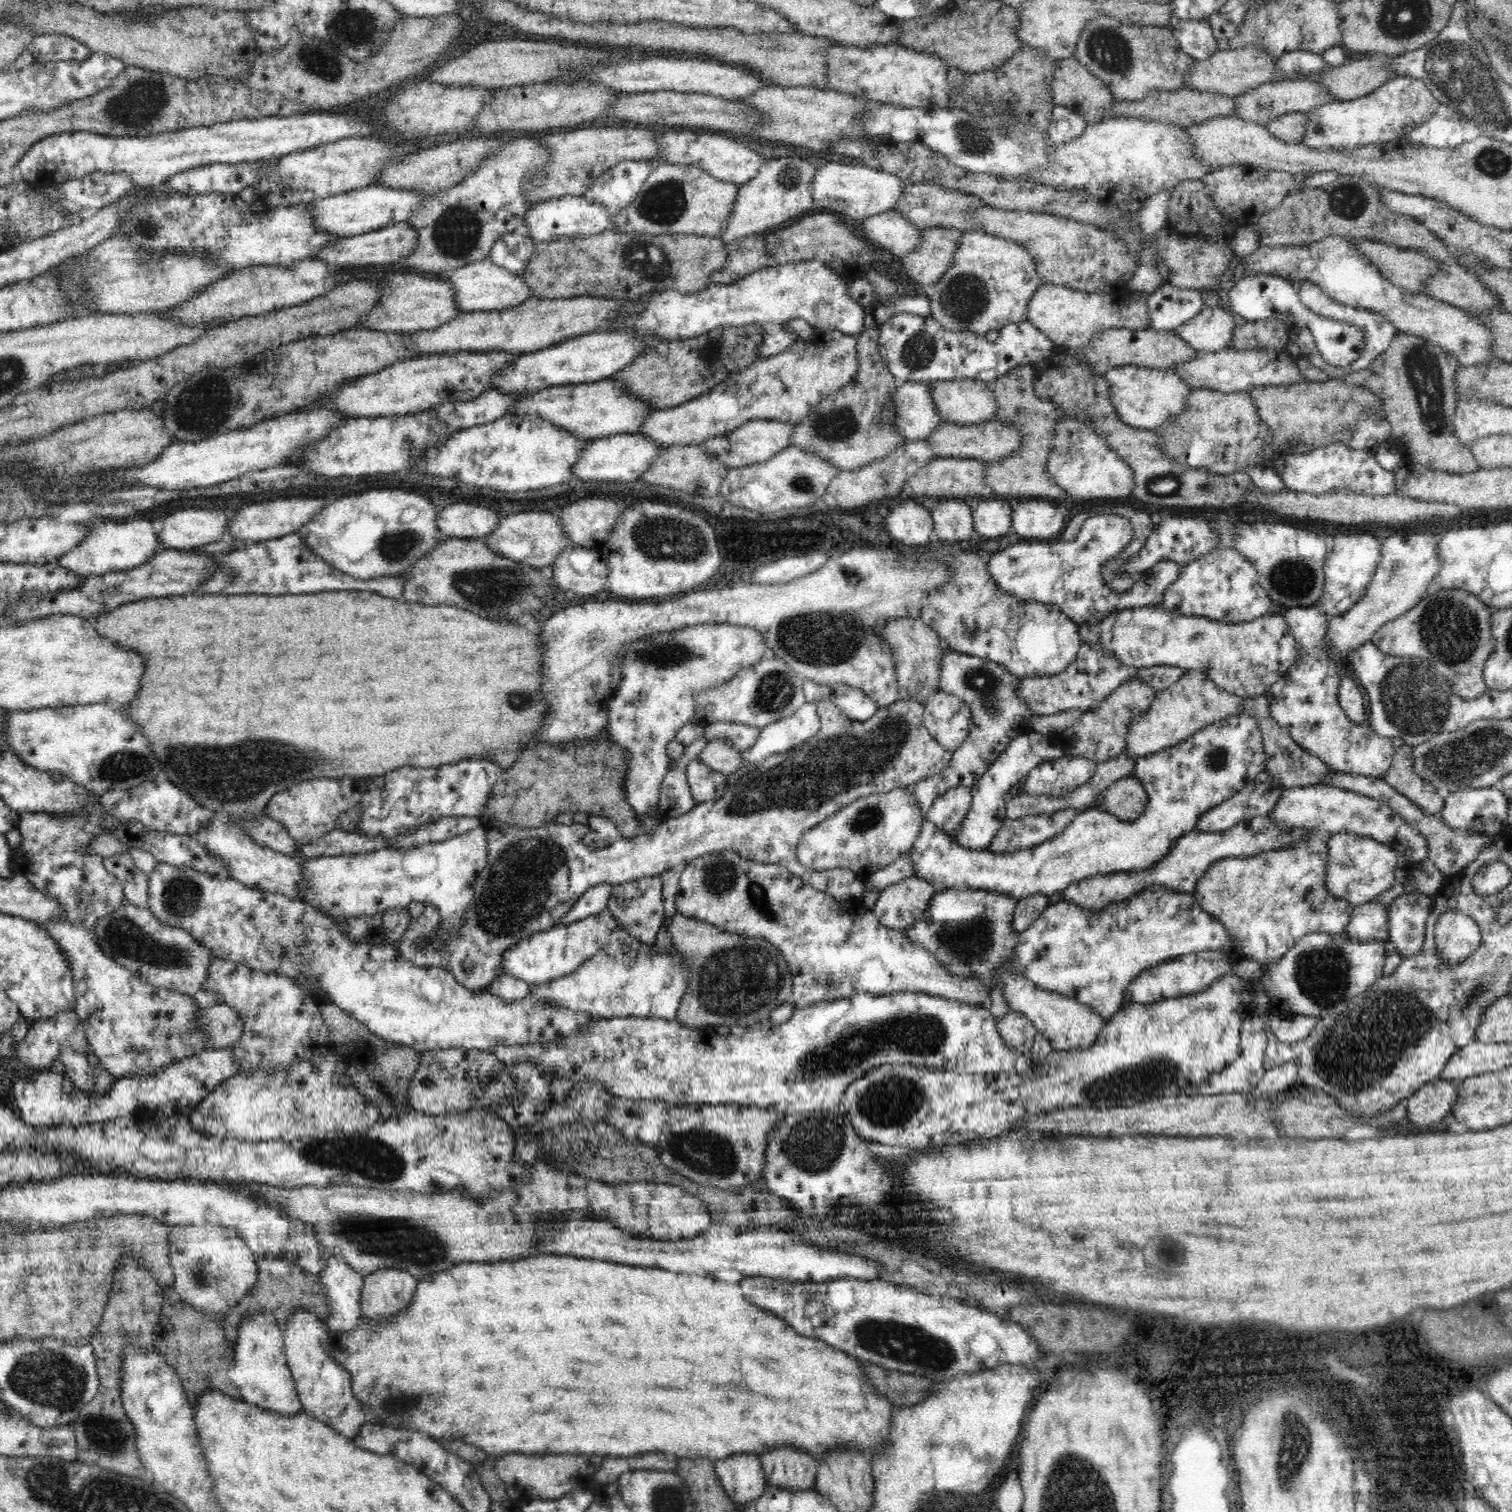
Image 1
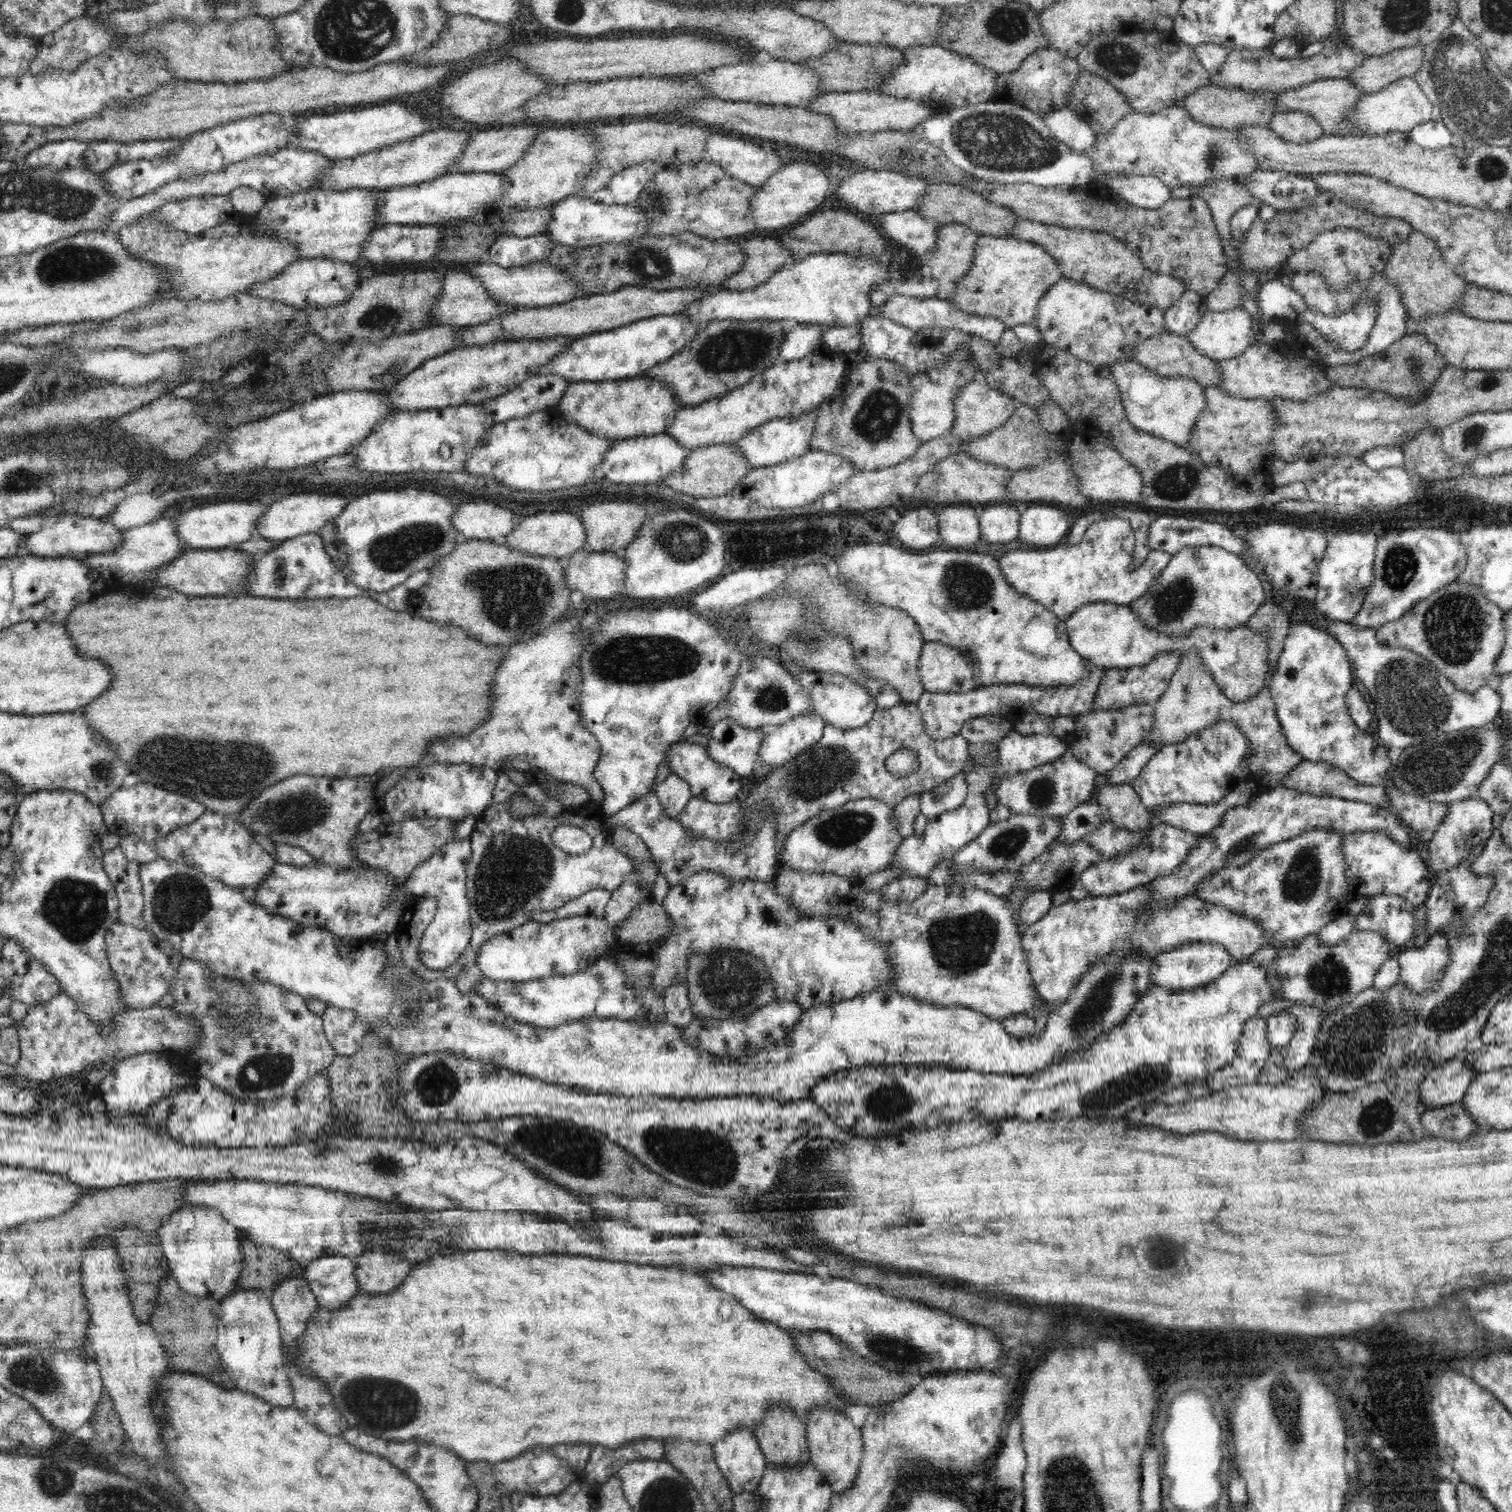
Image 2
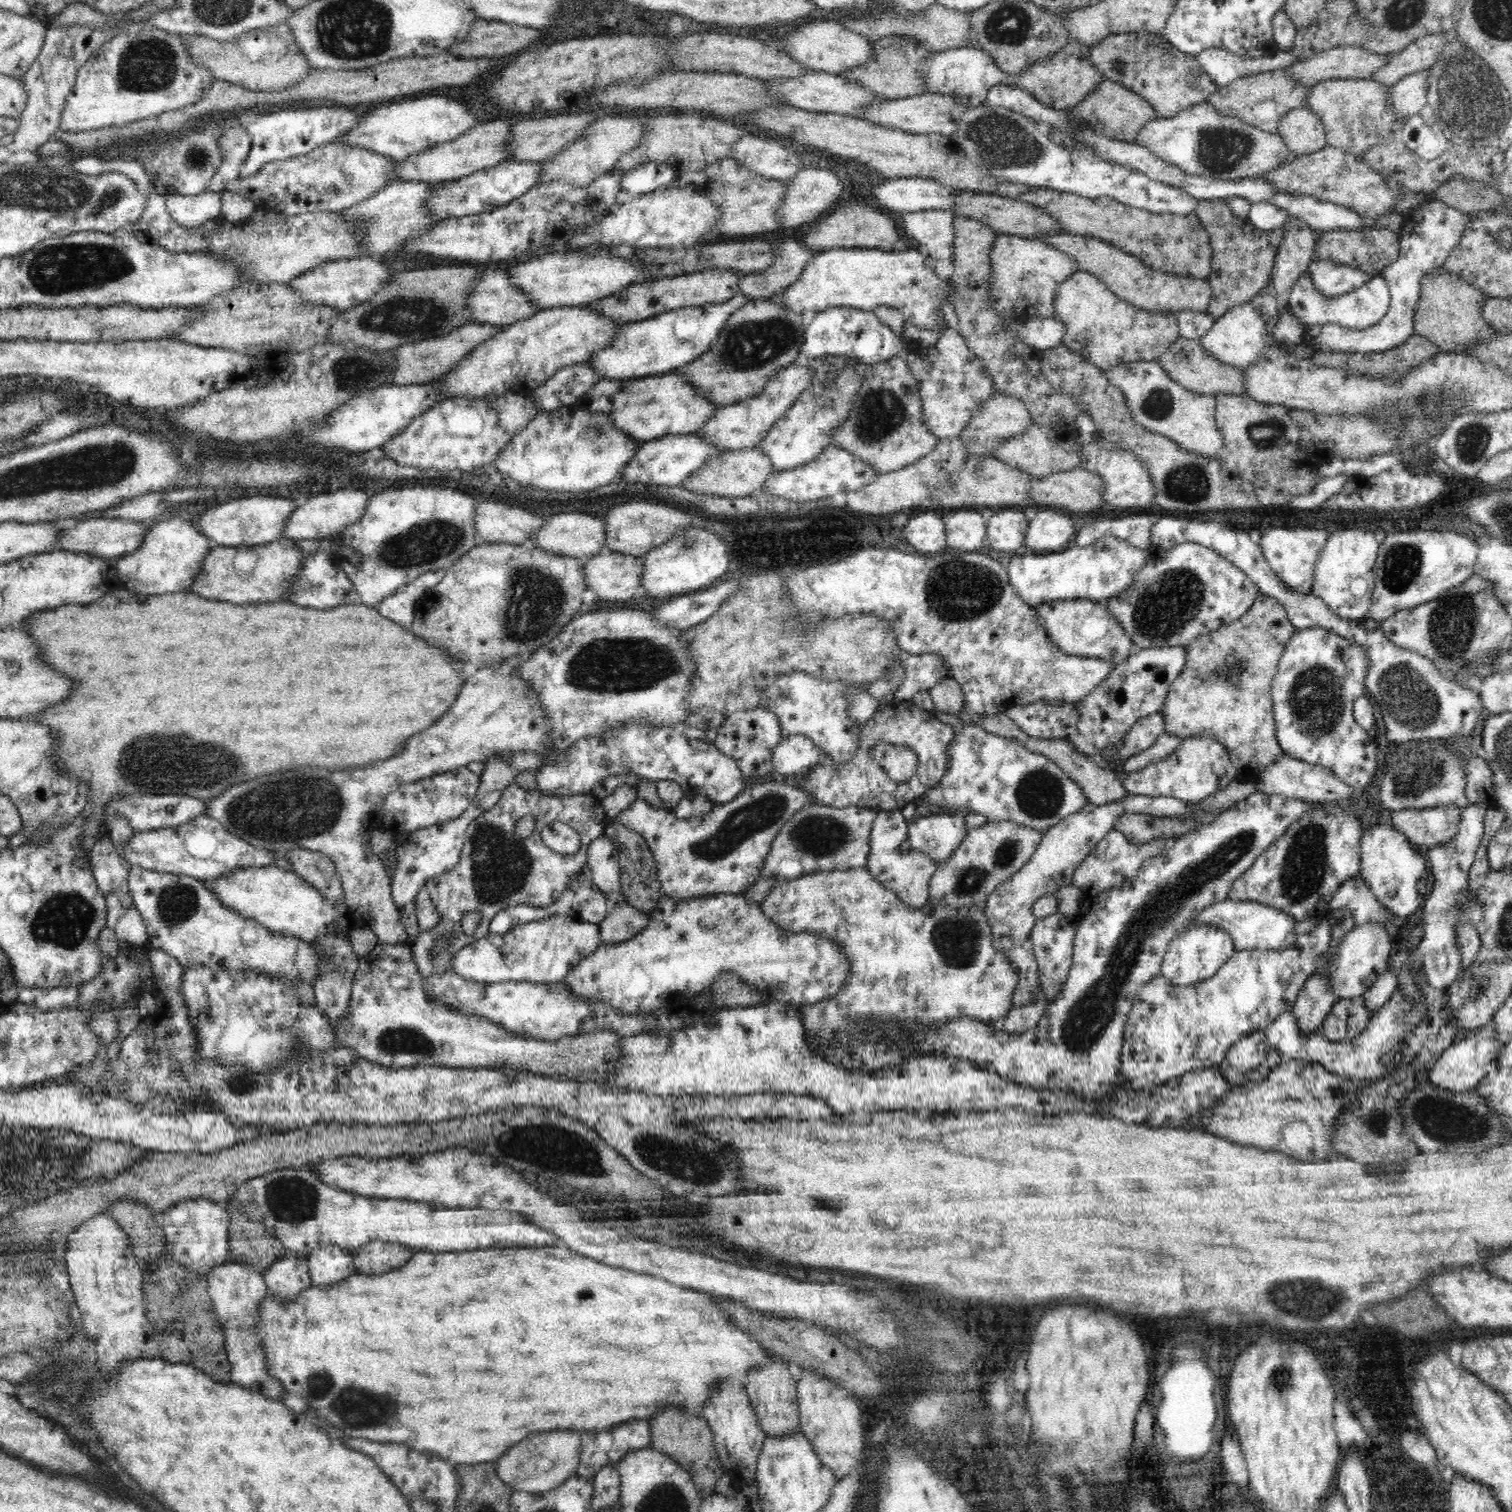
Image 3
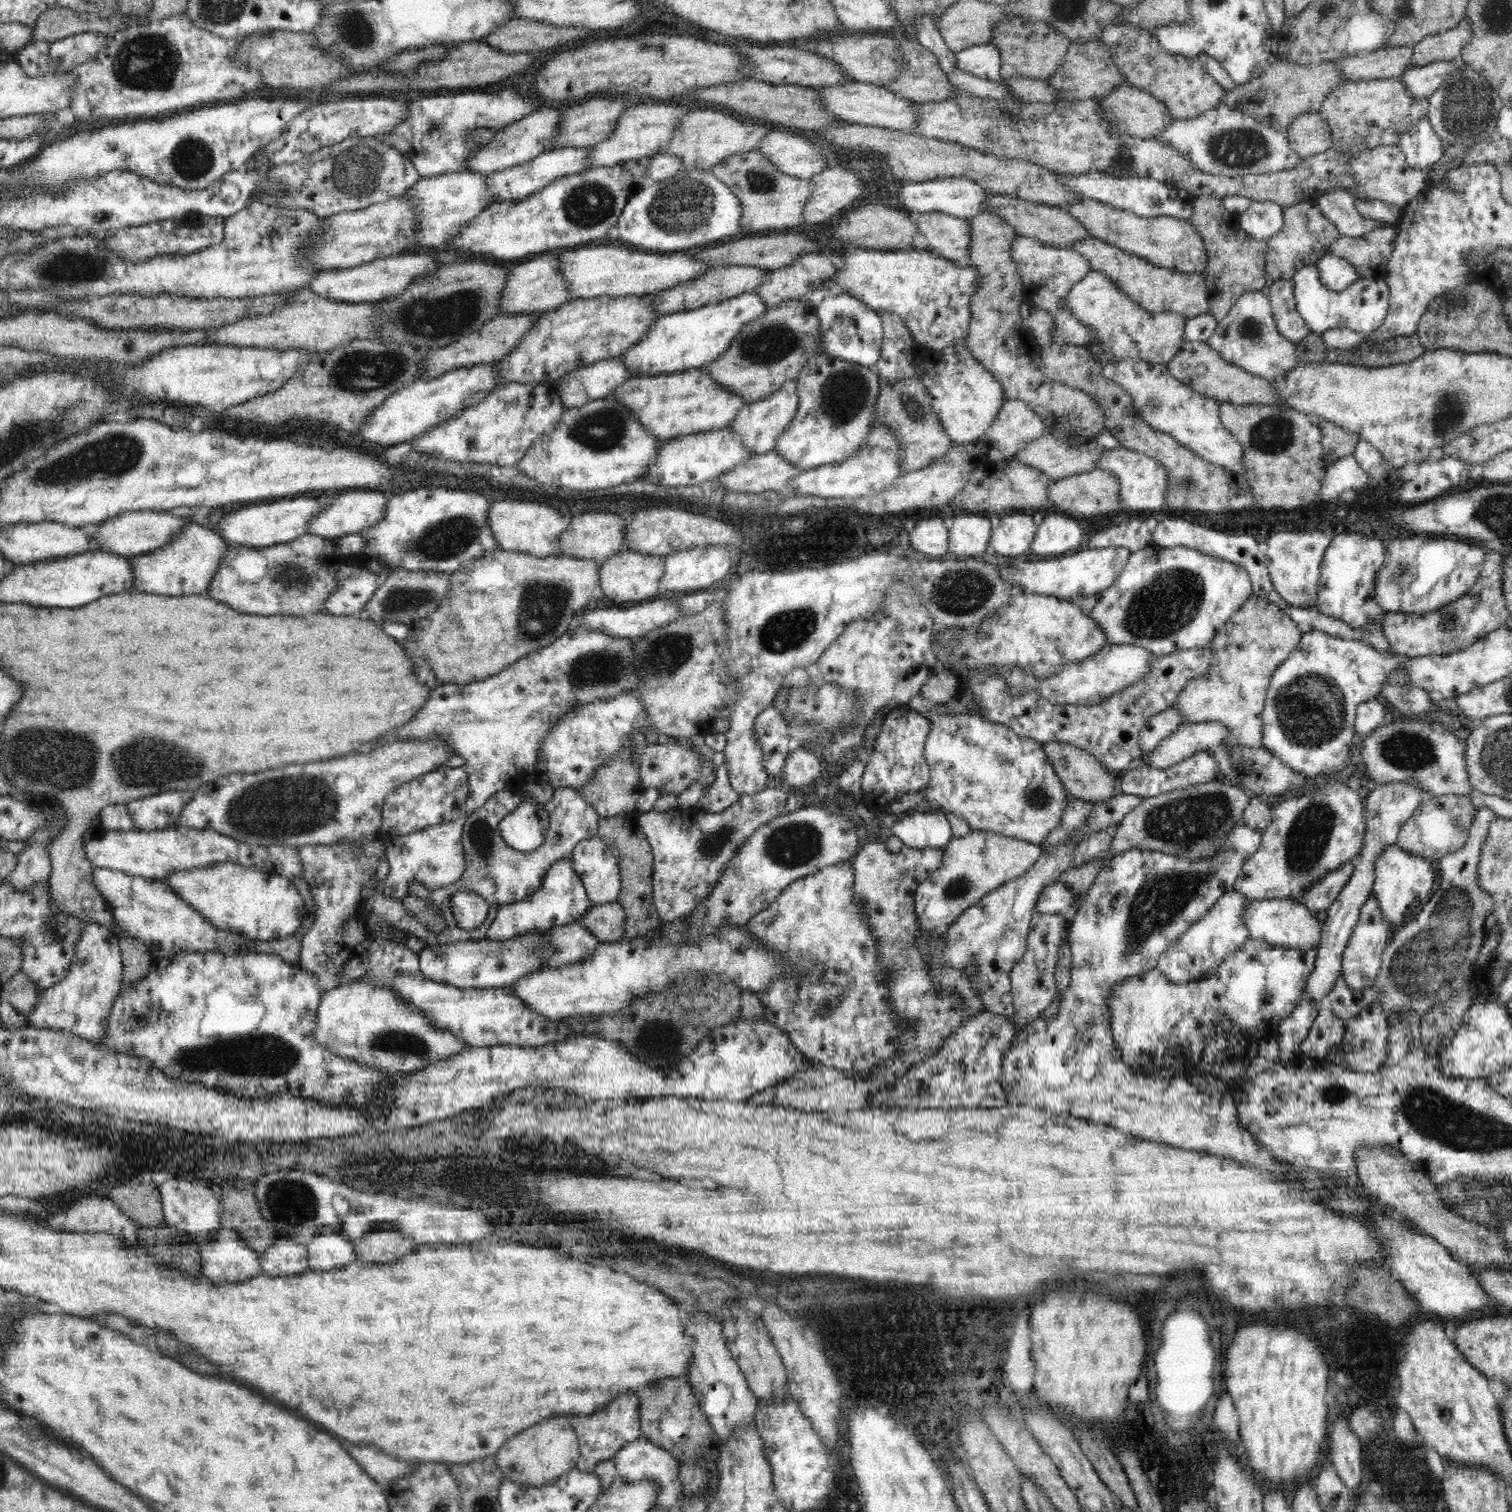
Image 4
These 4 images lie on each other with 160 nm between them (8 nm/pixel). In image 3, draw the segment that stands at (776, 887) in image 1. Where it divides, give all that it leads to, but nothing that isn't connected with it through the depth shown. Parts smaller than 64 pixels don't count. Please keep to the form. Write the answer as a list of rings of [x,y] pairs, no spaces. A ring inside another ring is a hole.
[[[740,892],[736,894],[722,893],[716,896],[700,896],[700,898],[690,898],[686,902],[681,900],[674,900],[667,895],[664,895],[650,913],[649,921],[643,931],[636,933],[630,940],[625,940],[621,943],[605,943],[602,941],[598,948],[588,956],[585,956],[577,965],[574,965],[568,974],[561,980],[561,984],[567,988],[569,994],[573,996],[581,996],[587,998],[591,1002],[603,1002],[604,1004],[611,1004],[615,1010],[622,1014],[644,1014],[650,1013],[663,1005],[666,1005],[670,1000],[678,998],[678,996],[690,996],[690,994],[700,993],[702,990],[712,986],[712,982],[724,972],[733,972],[737,977],[746,984],[751,984],[762,996],[762,1003],[771,1003],[772,1001],[782,1001],[789,1003],[794,1007],[802,1005],[813,1005],[828,997],[834,996],[841,987],[841,984],[847,979],[849,975],[849,960],[843,951],[843,948],[831,938],[827,936],[820,936],[815,932],[792,932],[791,930],[784,930],[777,924],[774,924],[763,912],[760,904],[746,900]]]

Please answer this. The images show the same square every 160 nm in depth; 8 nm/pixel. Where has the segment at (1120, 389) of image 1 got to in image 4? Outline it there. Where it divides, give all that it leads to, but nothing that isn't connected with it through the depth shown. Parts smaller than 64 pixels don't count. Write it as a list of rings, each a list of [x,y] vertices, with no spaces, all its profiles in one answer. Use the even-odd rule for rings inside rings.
[[[1124,359],[1102,364],[1103,375],[1119,384],[1132,397],[1134,406],[1144,417],[1146,424],[1159,432],[1172,435],[1180,444],[1208,462],[1243,475],[1242,445],[1226,430],[1220,418],[1219,400],[1200,394],[1180,382],[1168,370],[1167,365],[1146,360]]]

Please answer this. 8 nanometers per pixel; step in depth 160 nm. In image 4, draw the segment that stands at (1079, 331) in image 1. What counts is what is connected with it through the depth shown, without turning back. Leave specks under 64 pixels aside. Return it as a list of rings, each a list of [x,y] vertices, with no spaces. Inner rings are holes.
[[[1090,271],[1078,284],[1074,284],[1066,296],[1066,306],[1082,324],[1096,331],[1092,344],[1087,348],[1100,360],[1100,364],[1140,359],[1167,365],[1179,354],[1186,341],[1185,324],[1188,318],[1173,312],[1144,310],[1102,271]]]

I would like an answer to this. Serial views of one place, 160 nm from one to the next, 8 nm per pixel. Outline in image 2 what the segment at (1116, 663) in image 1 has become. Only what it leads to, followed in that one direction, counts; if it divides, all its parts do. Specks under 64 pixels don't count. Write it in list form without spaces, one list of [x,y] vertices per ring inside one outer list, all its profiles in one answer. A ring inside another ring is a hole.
[[[1088,660],[1086,676],[1072,686],[1062,688],[1044,688],[1043,686],[1026,686],[1025,684],[992,684],[988,688],[976,688],[965,693],[928,692],[920,696],[916,703],[922,713],[924,729],[932,739],[959,738],[962,725],[967,720],[985,715],[1019,717],[1028,711],[1050,715],[1054,718],[1062,716],[1080,716],[1092,711],[1096,698],[1098,683],[1101,681],[1105,668],[1096,666]]]

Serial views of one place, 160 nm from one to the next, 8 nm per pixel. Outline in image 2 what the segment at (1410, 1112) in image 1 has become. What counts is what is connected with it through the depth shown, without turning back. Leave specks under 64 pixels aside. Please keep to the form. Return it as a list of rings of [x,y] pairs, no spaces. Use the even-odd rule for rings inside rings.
[[[1452,1058],[1442,1060],[1431,1069],[1420,1085],[1420,1106],[1442,1108],[1448,1104],[1462,1103],[1470,1082],[1478,1075],[1469,1060]]]

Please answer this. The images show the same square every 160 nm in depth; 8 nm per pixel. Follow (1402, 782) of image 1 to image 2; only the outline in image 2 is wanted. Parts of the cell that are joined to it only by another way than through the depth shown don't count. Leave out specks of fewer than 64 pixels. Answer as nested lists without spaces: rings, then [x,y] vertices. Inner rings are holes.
[[[1393,780],[1385,783],[1389,790],[1389,800],[1395,806],[1395,810],[1404,825],[1409,826],[1411,833],[1418,834],[1428,832],[1436,833],[1442,826],[1449,805],[1443,802],[1432,802],[1421,796],[1404,794],[1394,784]]]

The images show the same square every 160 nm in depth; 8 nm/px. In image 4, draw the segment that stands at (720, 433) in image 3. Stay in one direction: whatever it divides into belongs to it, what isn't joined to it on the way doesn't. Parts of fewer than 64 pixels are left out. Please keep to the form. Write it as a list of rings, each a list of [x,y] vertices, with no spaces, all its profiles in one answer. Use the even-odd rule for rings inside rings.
[[[788,380],[784,386],[764,400],[758,400],[754,403],[745,403],[744,408],[738,412],[736,420],[732,422],[730,429],[738,435],[740,442],[744,443],[746,448],[754,454],[762,455],[774,451],[778,436],[786,432],[792,424],[792,420],[798,410],[799,396],[797,393],[797,381]]]

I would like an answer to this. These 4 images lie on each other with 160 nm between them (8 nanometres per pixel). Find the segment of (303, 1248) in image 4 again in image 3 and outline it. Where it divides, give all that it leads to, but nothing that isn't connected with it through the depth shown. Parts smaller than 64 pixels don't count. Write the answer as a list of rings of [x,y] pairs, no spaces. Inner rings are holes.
[[[288,1251],[282,1260],[276,1260],[270,1264],[270,1268],[263,1275],[268,1288],[267,1292],[288,1303],[295,1301],[302,1290],[313,1284],[307,1256],[296,1256]]]

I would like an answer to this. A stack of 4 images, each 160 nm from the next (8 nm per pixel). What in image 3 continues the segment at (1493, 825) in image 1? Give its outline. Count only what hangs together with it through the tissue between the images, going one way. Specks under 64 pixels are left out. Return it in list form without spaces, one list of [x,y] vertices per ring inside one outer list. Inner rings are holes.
[[[1478,804],[1466,806],[1462,809],[1456,837],[1450,843],[1432,845],[1432,848],[1425,850],[1430,859],[1434,884],[1422,910],[1423,935],[1421,941],[1411,951],[1403,946],[1407,941],[1405,937],[1401,948],[1394,956],[1391,956],[1389,962],[1389,967],[1398,972],[1411,970],[1416,966],[1416,962],[1421,962],[1423,975],[1426,976],[1426,982],[1432,988],[1447,990],[1448,986],[1458,978],[1461,968],[1461,952],[1458,948],[1458,941],[1456,941],[1456,924],[1460,920],[1465,920],[1477,927],[1484,918],[1482,901],[1474,899],[1474,893],[1470,893],[1468,880],[1470,868],[1472,868],[1485,832],[1486,811],[1486,807]],[[1458,902],[1461,902],[1461,905],[1458,905]]]

